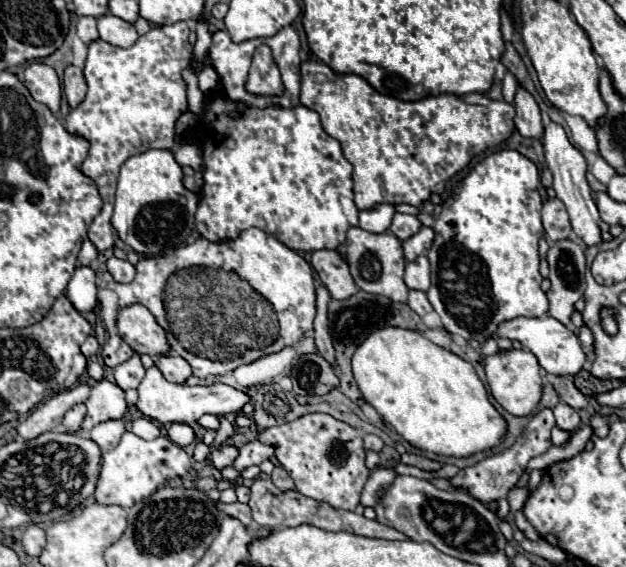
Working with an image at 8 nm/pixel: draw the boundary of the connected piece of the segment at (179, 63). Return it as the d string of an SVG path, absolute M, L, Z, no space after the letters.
M185 21L159 25L141 35L131 47L121 49L103 39L91 41L83 75L87 81L85 99L73 107L65 119L65 127L73 135L81 135L91 143L89 155L81 171L97 183L103 199L101 213L89 225L89 241L105 251L113 247L113 205L119 167L133 155L149 149L175 147L175 121L187 111L185 81L181 71L189 65L191 45L187 41L189 27Z

